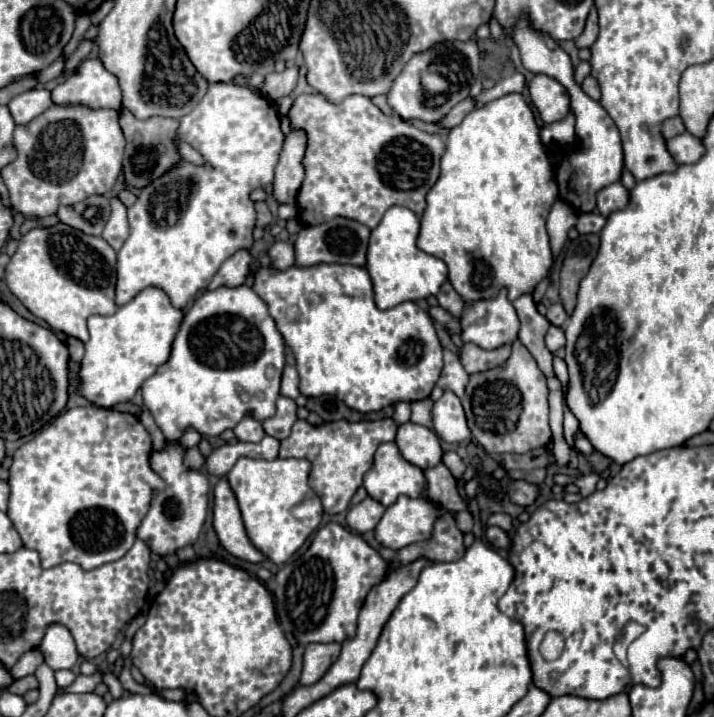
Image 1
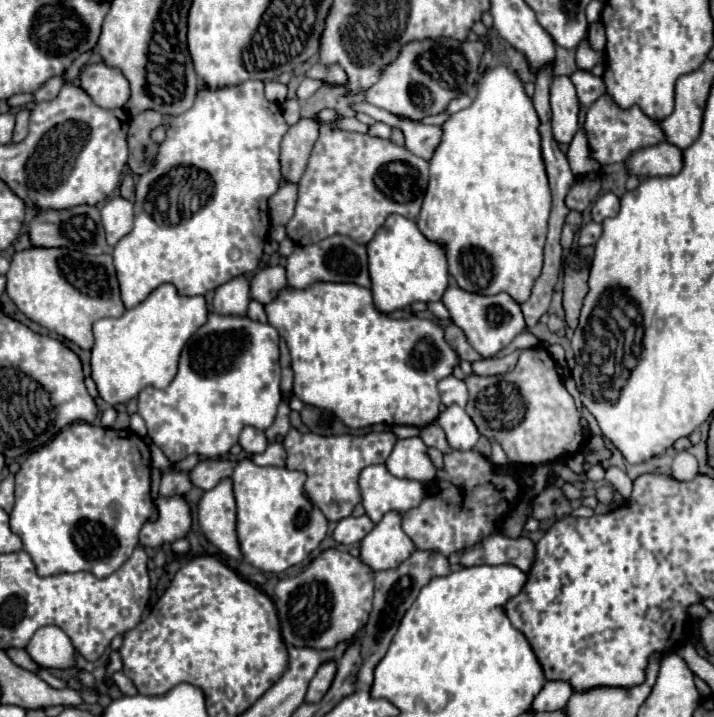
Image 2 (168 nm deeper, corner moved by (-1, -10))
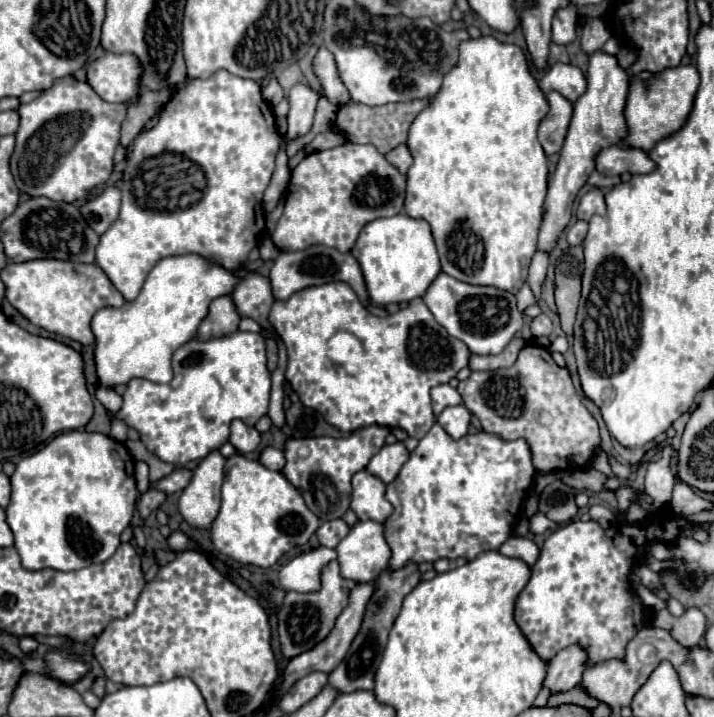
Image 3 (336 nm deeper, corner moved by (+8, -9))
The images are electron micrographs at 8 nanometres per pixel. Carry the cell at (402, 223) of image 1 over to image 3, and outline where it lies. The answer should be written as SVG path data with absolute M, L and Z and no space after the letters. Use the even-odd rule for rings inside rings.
M405 213L367 223L355 247L351 249L351 255L355 255L357 263L361 265L367 293L377 305L403 303L415 297L423 297L431 281L441 271L429 223L423 219L411 219Z

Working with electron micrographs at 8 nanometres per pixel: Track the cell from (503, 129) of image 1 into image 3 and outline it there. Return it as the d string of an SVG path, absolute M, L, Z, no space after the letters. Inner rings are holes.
M481 35L477 39L467 39L459 45L457 65L443 77L443 85L429 99L429 105L423 111L419 111L419 115L411 121L409 137L407 137L407 147L409 147L409 153L413 157L413 165L407 171L405 213L409 217L425 219L431 225L443 273L447 273L447 275L451 275L459 281L471 283L471 285L493 285L497 289L503 289L503 291L509 291L509 293L517 293L521 289L521 285L525 283L531 257L537 251L537 233L539 233L539 225L541 225L541 219L543 219L543 201L545 201L545 195L547 195L547 179L549 179L547 157L543 153L543 147L537 141L537 127L539 127L539 121L547 115L547 111L549 111L547 97L541 91L539 81L533 77L533 73L529 69L529 63L527 63L527 57L525 57L525 53L519 45L501 43L491 35L487 35L487 37Z

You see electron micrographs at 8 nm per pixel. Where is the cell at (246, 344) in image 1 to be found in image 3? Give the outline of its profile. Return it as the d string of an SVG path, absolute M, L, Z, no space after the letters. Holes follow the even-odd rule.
M237 331L221 339L209 339L209 341L191 339L189 343L185 343L175 351L173 369L175 377L169 385L151 383L147 379L131 379L123 393L123 407L113 415L121 419L125 425L139 431L147 451L157 455L161 461L183 467L189 461L203 459L209 451L219 449L223 443L227 443L229 423L233 419L239 417L243 423L251 427L261 419L261 415L267 413L271 373L267 371L265 339L261 333Z

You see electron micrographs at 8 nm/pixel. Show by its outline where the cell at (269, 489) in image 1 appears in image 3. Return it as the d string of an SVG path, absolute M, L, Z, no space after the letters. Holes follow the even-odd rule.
M239 453L227 459L221 507L209 527L217 551L245 565L271 567L293 547L305 545L317 527L319 517L307 509L301 493L279 471L269 471Z

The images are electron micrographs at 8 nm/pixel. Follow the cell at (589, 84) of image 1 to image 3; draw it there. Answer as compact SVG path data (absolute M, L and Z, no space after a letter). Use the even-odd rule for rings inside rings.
M555 63L539 79L539 85L541 85L541 89L543 89L545 95L551 93L551 91L557 91L565 99L569 99L571 103L575 103L575 99L579 95L583 95L585 87L587 87L587 81L585 81L585 75L581 73L579 67L565 65L565 63Z

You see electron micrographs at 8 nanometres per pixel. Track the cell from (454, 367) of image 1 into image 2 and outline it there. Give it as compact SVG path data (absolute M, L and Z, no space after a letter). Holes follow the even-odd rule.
M448 376L444 380L438 382L438 390L440 390L440 396L442 396L442 404L444 406L450 406L450 404L458 404L458 406L466 406L468 402L468 390L466 390L466 384L464 380L458 380L454 376Z

